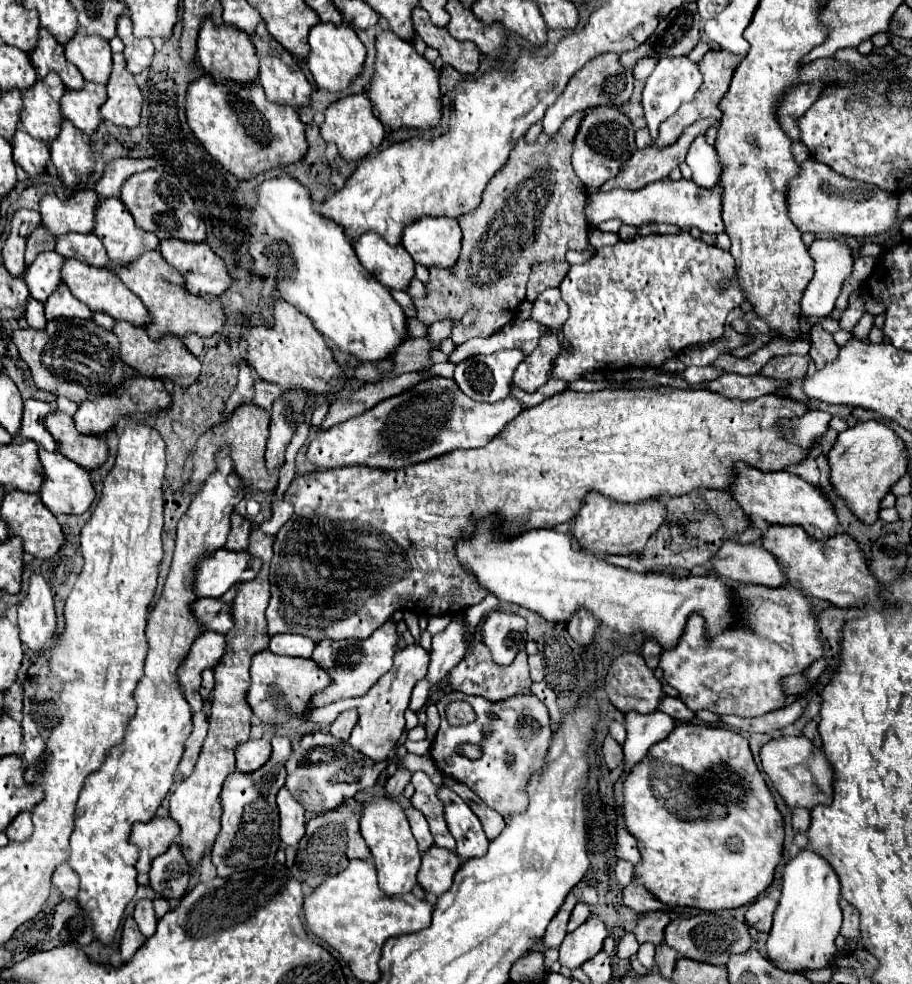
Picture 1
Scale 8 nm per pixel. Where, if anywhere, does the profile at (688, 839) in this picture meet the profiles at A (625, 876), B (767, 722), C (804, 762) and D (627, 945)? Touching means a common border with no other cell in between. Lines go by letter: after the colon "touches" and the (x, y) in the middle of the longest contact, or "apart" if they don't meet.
A: touches (633, 873)
B: touches (731, 728)
C: touches (766, 778)
D: apart

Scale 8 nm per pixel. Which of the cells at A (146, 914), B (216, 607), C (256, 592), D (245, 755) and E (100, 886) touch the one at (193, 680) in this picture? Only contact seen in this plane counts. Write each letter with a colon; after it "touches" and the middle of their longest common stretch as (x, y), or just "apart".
A: apart
B: touches (215, 631)
C: touches (223, 651)
D: apart
E: touches (177, 669)

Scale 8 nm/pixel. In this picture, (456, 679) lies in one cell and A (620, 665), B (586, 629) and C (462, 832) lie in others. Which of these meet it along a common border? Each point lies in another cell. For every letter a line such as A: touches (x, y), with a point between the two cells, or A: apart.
A: apart
B: apart
C: apart

